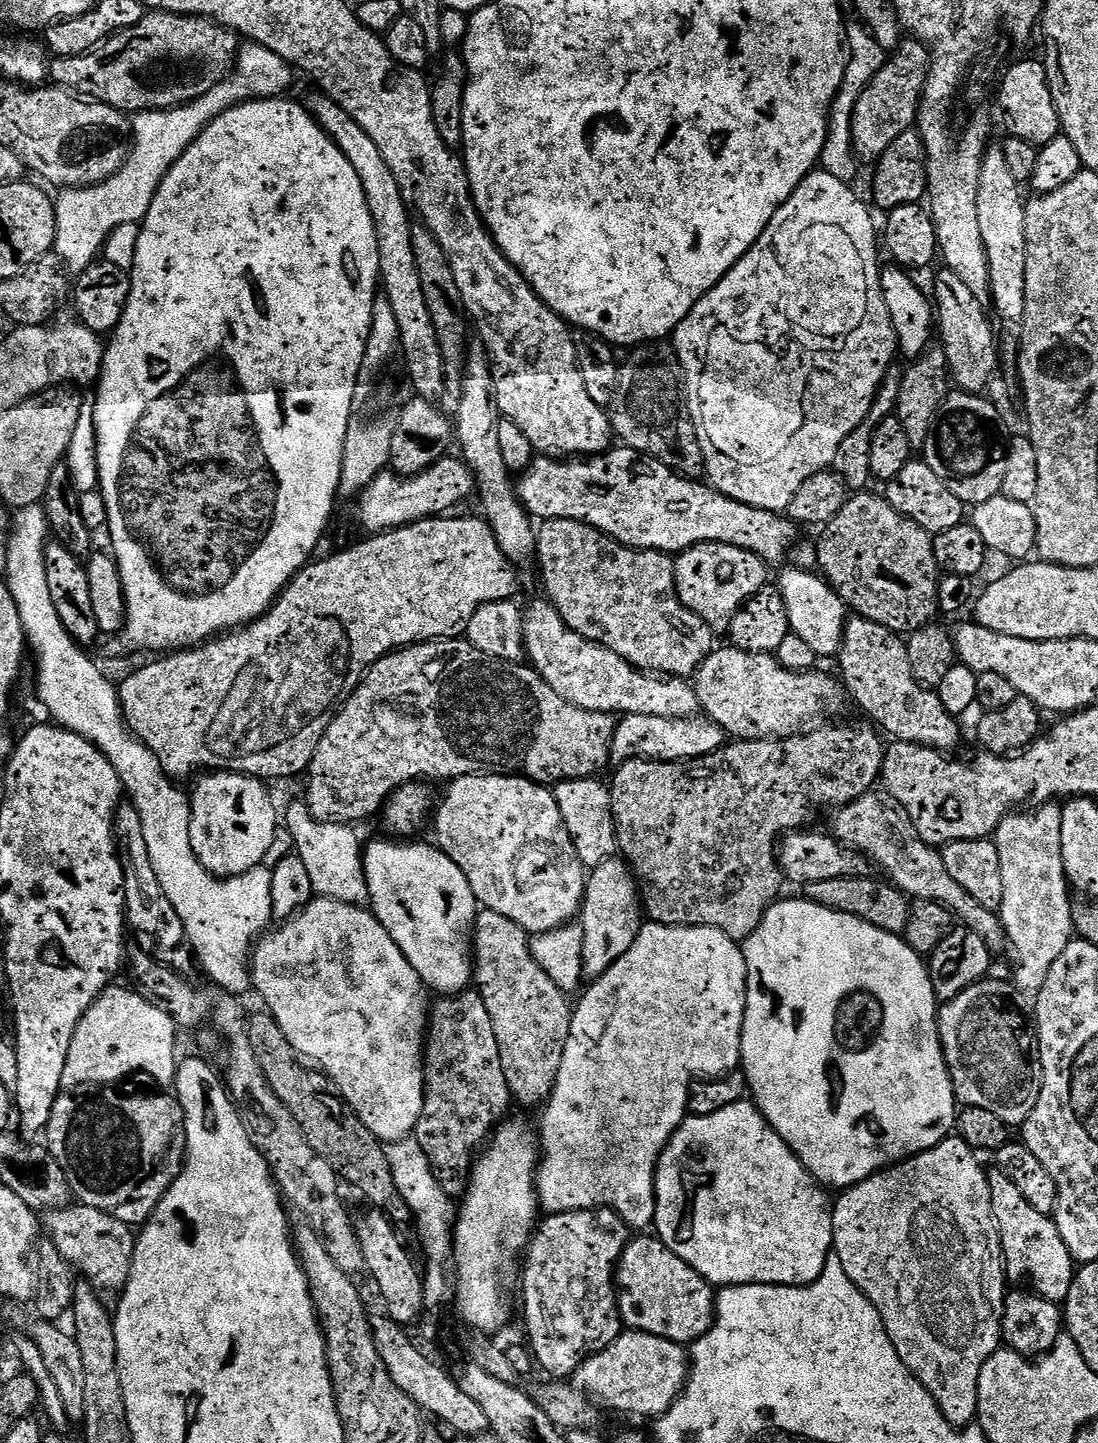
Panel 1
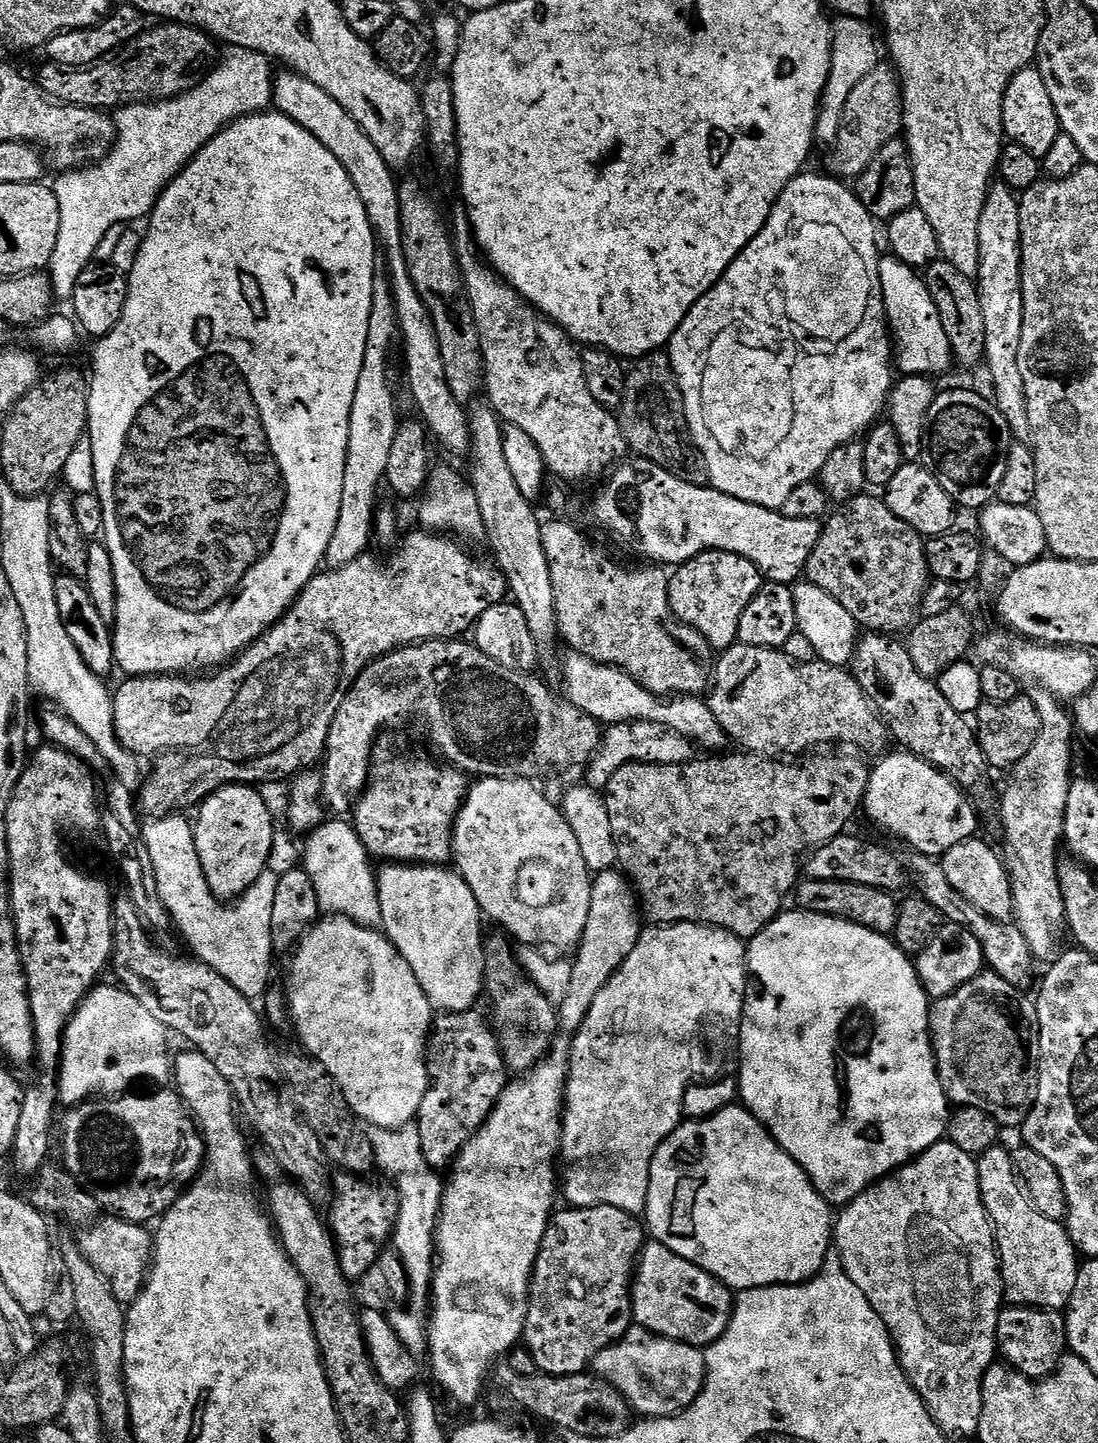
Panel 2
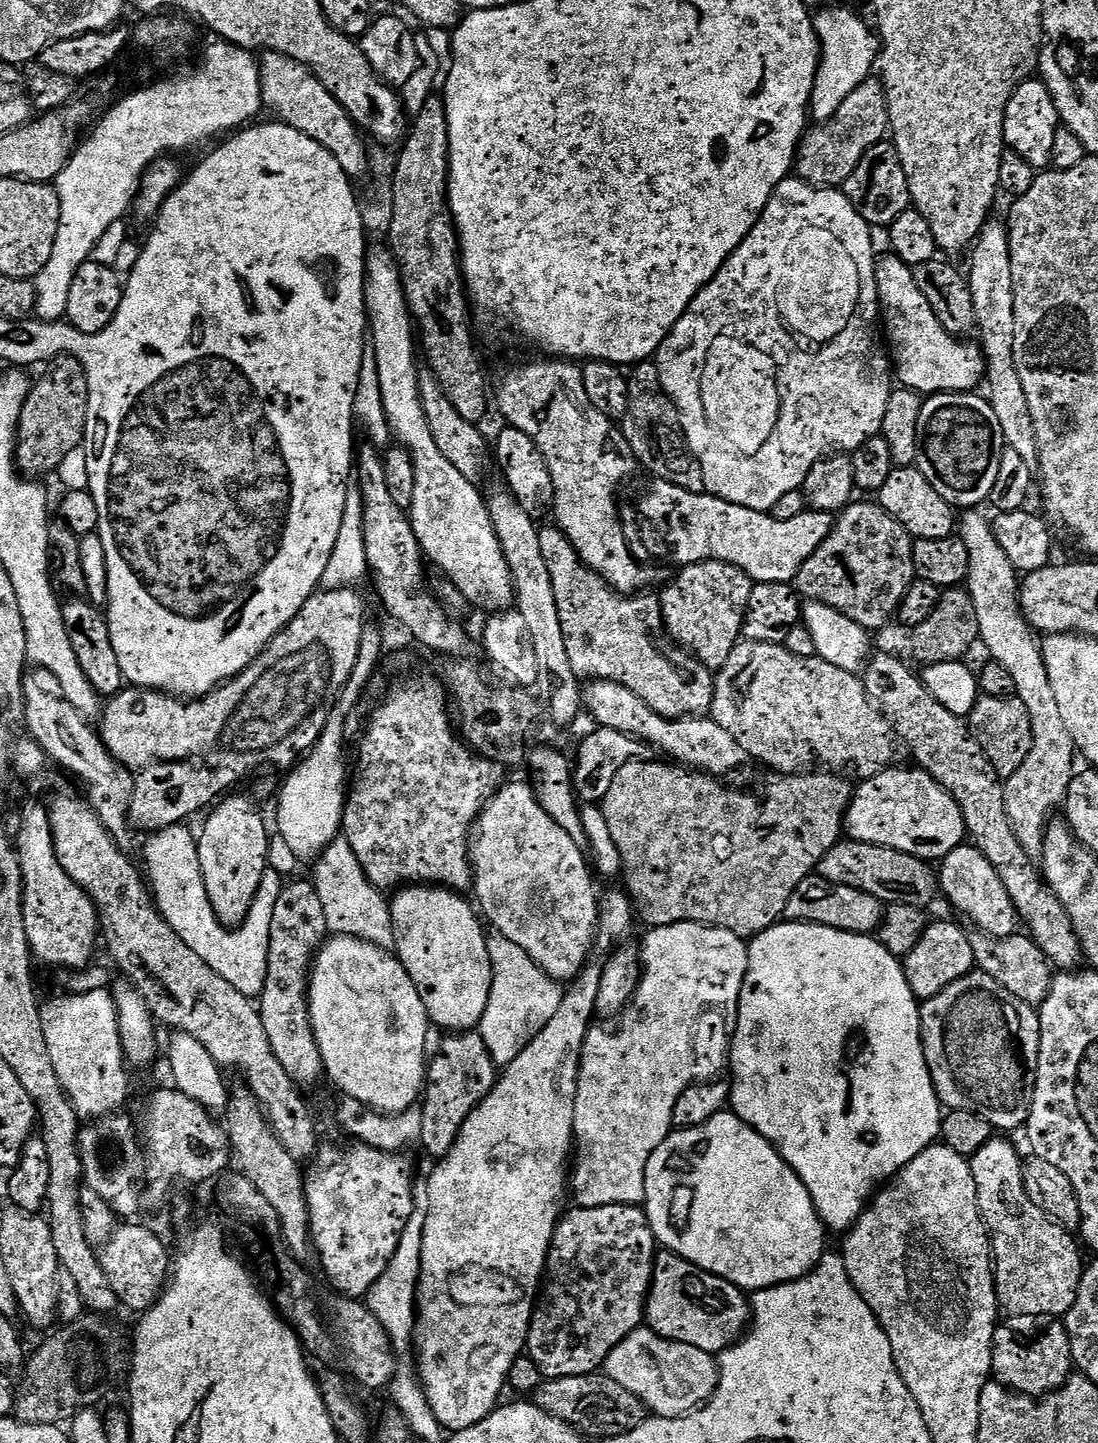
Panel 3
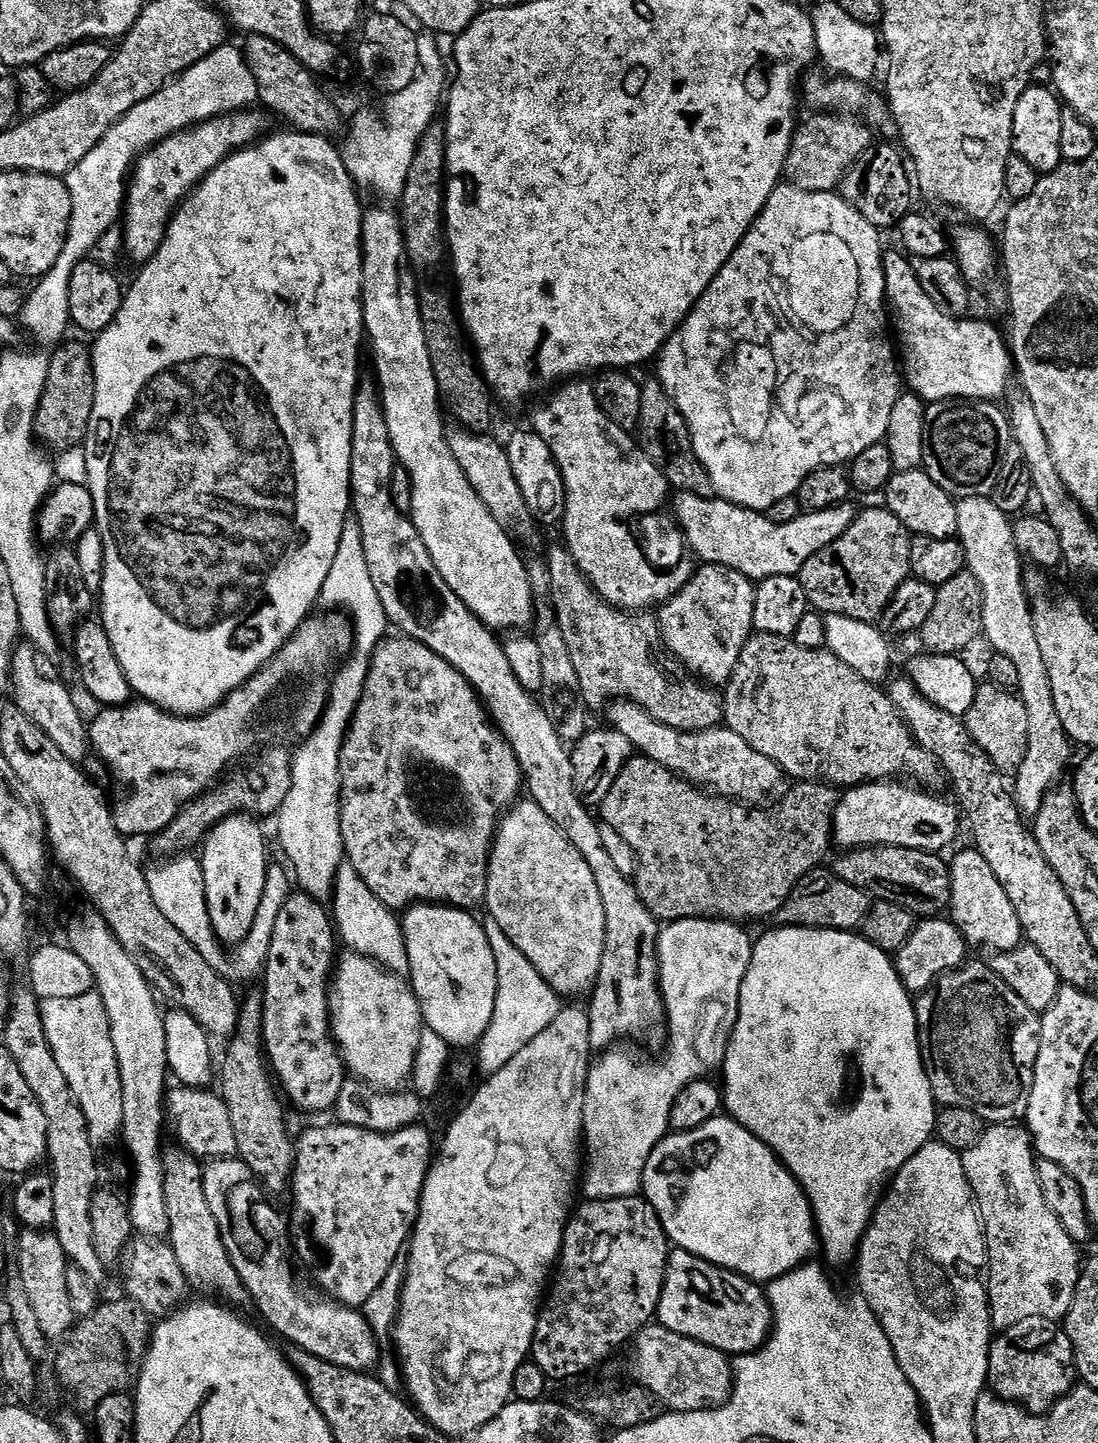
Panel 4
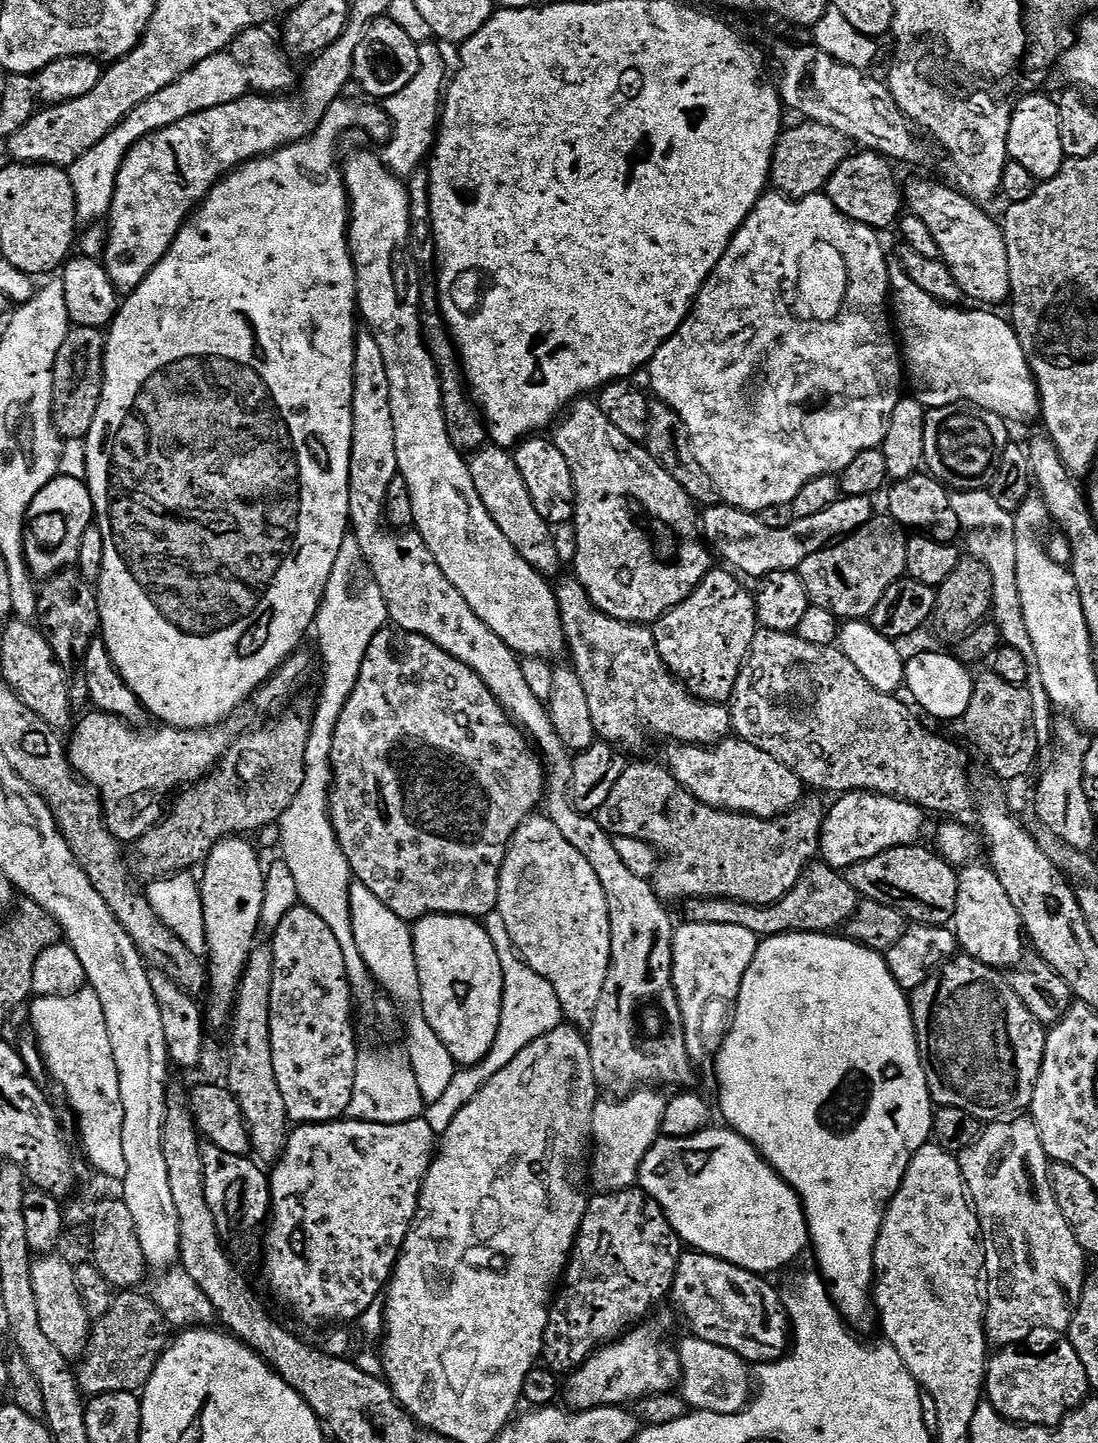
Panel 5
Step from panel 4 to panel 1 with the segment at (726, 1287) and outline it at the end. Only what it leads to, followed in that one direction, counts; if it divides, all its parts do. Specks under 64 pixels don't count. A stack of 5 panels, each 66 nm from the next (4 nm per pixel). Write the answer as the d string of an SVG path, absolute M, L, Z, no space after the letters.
M640 1234L629 1239L615 1274L616 1304L625 1329L634 1332L649 1332L658 1338L666 1338L675 1344L691 1346L701 1340L716 1322L716 1292L713 1285L703 1280L678 1254L674 1254L655 1235Z

